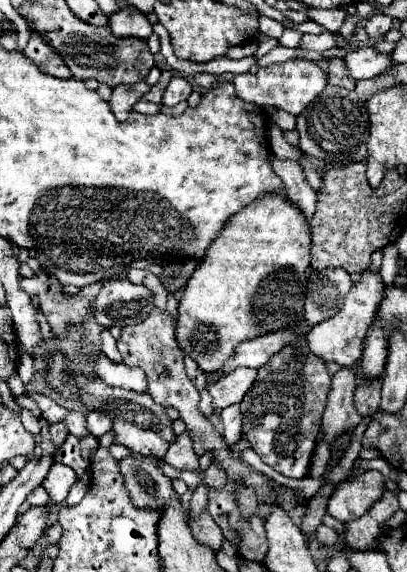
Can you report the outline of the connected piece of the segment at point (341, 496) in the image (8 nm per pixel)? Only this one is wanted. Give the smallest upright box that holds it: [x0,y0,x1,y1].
[327,470,385,522]

